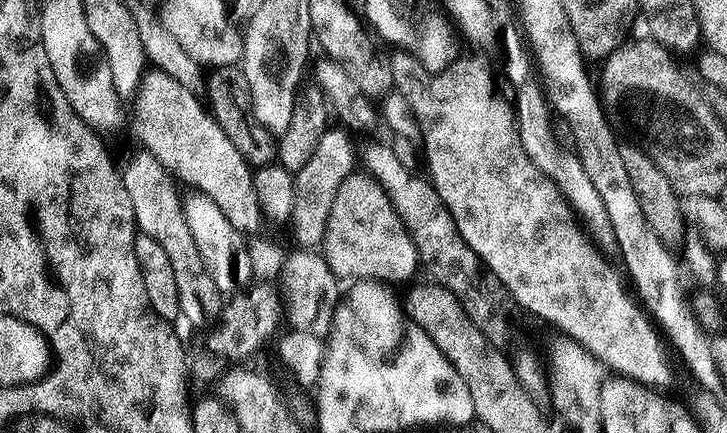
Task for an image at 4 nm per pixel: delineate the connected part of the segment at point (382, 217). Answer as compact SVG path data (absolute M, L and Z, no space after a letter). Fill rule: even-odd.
M364 170L349 174L334 198L334 206L330 206L322 255L334 275L344 282L411 281L418 261L418 249L409 228L396 212L386 190Z

